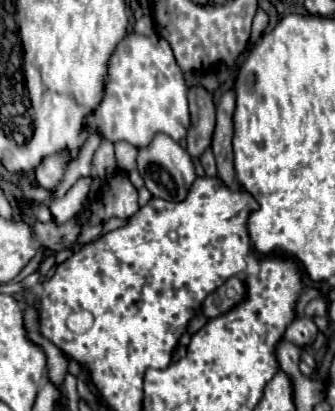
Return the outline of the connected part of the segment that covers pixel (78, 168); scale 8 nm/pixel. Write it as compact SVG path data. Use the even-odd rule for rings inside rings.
M95 132L85 140L85 144L83 144L81 152L77 154L77 158L69 162L69 168L65 170L65 176L63 176L61 184L57 184L57 188L51 190L53 198L61 198L81 176L91 176L93 174L93 154L99 148L101 138L103 136L99 132Z

